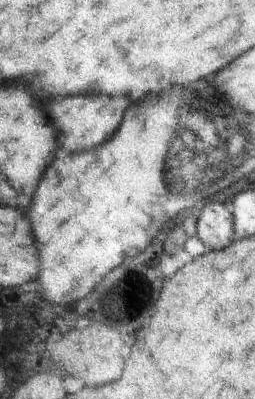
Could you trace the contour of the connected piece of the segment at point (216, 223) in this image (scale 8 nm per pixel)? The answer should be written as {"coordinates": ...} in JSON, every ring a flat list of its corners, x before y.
{"coordinates":[[208,202,208,207,201,213,202,219,198,219,198,237,212,249,226,249,228,245,234,243,236,237,236,227,233,207,229,204,218,202]]}

